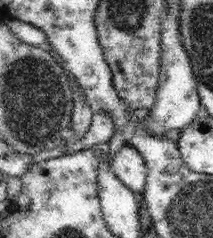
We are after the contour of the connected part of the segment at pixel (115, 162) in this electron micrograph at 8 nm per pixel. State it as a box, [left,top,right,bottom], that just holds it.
[110,144,147,201]

